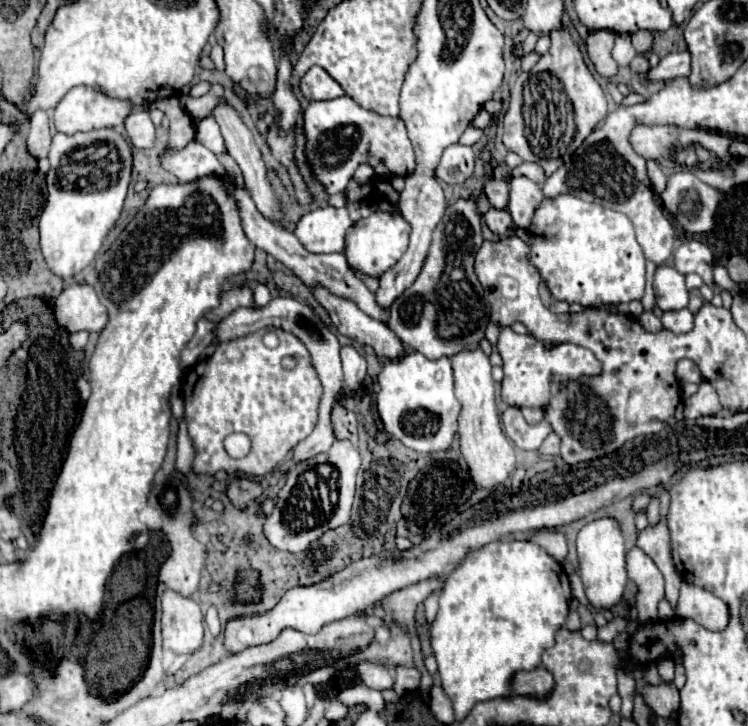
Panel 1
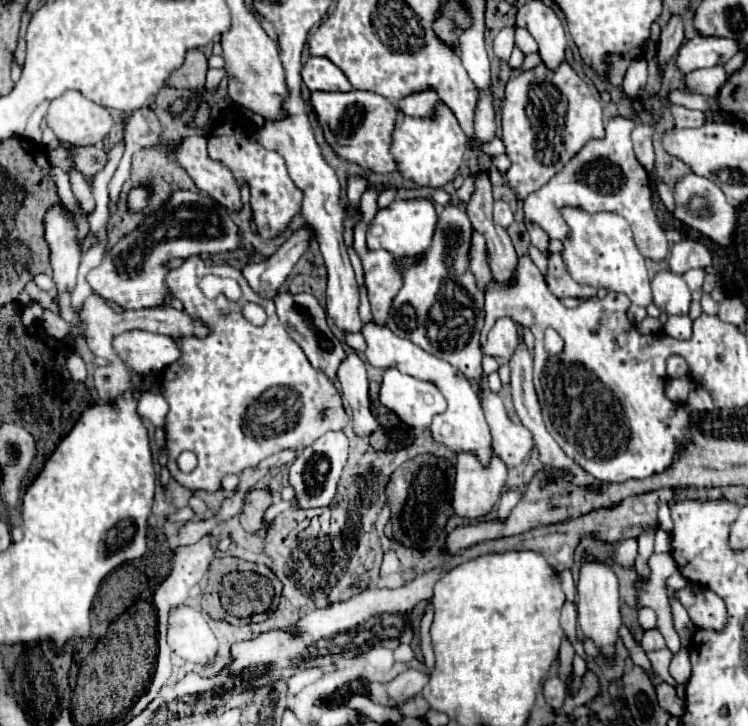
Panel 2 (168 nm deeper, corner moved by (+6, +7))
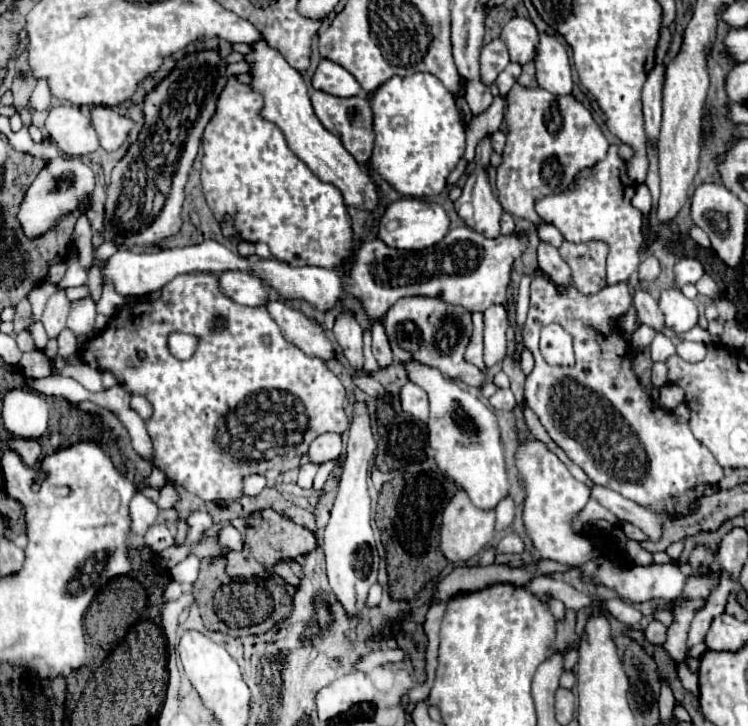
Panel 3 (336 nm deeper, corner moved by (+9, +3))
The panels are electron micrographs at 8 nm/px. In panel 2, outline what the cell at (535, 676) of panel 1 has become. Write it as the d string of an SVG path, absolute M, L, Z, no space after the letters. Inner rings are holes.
M552 677L544 683L544 697L546 701L554 707L554 709L560 709L566 701L566 683L558 677Z

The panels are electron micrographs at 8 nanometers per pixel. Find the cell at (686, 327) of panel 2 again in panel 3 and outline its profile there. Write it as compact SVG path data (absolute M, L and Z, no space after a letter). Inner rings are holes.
M683 339L683 341L677 345L677 355L683 357L685 361L691 361L691 363L701 361L701 359L705 357L705 345L701 345L701 343L691 343L691 341L685 341L685 339Z

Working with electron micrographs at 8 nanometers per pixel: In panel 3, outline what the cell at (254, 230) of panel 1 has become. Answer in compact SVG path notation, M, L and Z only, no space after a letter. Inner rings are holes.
M95 107L93 127L99 135L101 147L107 151L113 151L113 149L119 149L121 143L127 139L127 135L135 127L135 121L109 107Z

